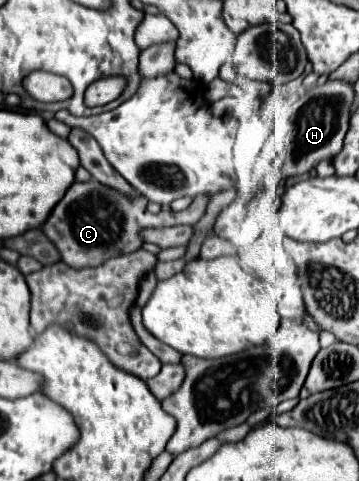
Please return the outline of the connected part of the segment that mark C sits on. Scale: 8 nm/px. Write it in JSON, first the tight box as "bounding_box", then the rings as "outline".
{"bounding_box":[41,180,209,268],"outline":[[[97,180],[89,182],[75,182],[65,196],[59,200],[59,204],[53,208],[45,224],[41,226],[47,238],[55,242],[61,260],[71,266],[71,268],[91,268],[99,266],[105,260],[117,256],[117,254],[127,254],[135,252],[141,248],[143,240],[139,238],[139,230],[147,226],[177,226],[177,224],[195,224],[203,218],[207,204],[209,204],[209,194],[197,196],[193,204],[183,210],[183,212],[159,212],[151,214],[147,212],[147,198],[137,196],[135,200],[125,198],[113,188],[107,188],[99,184]]]}

